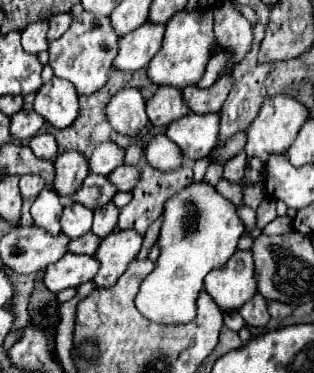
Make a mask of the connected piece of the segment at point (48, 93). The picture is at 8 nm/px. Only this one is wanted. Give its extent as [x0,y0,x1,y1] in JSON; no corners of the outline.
[34,77,78,129]

